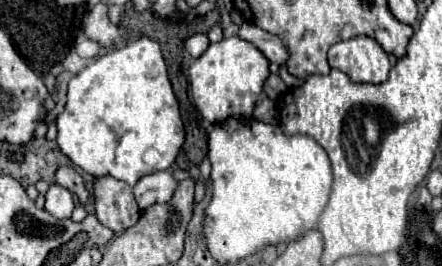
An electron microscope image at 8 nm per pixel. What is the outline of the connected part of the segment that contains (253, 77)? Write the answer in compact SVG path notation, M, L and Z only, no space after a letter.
M229 36L217 44L209 44L205 54L191 64L191 96L201 116L213 124L229 116L249 118L269 74L269 60L255 44L239 36Z

